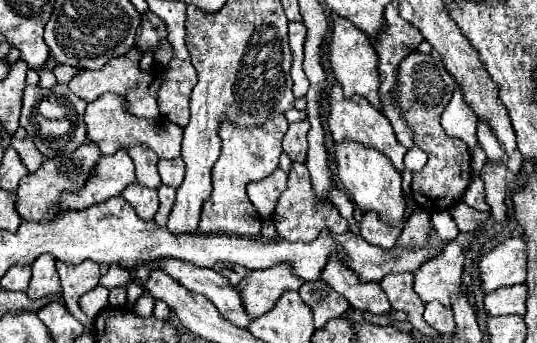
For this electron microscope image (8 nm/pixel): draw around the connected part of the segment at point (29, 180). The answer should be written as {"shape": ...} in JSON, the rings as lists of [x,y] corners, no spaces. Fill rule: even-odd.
{"shape":[[[84,142],[74,152],[70,152],[70,156],[58,156],[54,160],[44,160],[36,172],[32,172],[20,180],[20,186],[16,190],[18,214],[28,222],[54,220],[62,212],[58,208],[58,196],[62,196],[62,192],[78,192],[78,188],[82,188],[82,184],[94,174],[94,168],[96,168],[100,156],[102,156],[102,152],[98,152],[98,148],[94,148],[94,144]]]}

